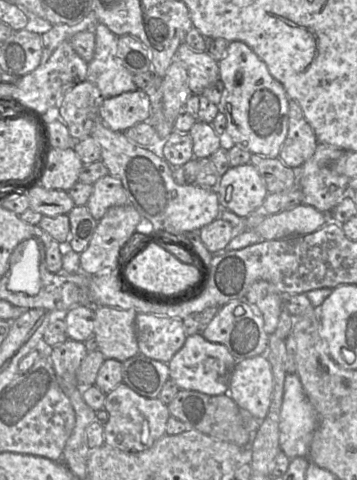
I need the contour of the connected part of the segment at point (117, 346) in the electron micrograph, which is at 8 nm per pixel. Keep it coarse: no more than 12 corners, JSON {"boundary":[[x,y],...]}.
{"boundary":[[94,306],[93,334],[105,358],[137,355],[134,310]]}

